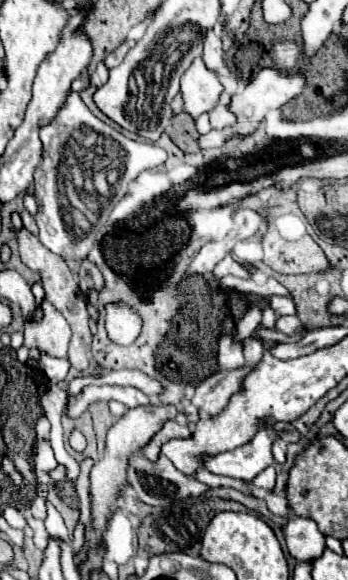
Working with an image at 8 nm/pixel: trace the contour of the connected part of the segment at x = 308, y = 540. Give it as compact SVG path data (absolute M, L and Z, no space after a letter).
M291 515L285 525L285 539L289 553L299 561L317 559L325 549L325 537L317 523L307 517Z

